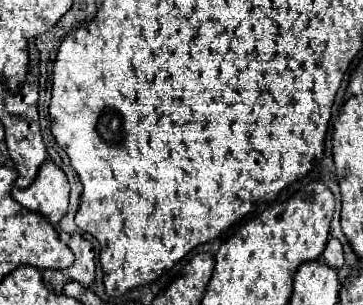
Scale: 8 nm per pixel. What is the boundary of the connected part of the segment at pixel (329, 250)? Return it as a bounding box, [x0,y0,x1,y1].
[323,237,343,271]

